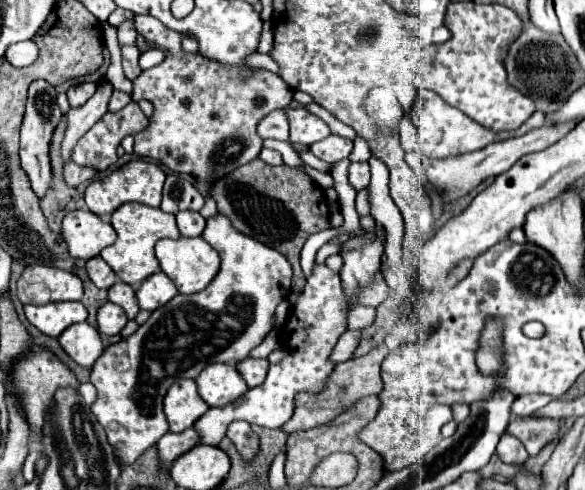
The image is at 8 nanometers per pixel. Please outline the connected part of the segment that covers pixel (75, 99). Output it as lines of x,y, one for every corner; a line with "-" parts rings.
84,82
84,84
78,84
78,86
70,86
68,88
68,100
70,100
70,106
76,108
76,106
82,106
88,98
92,98
92,94
96,92
96,84
92,82

